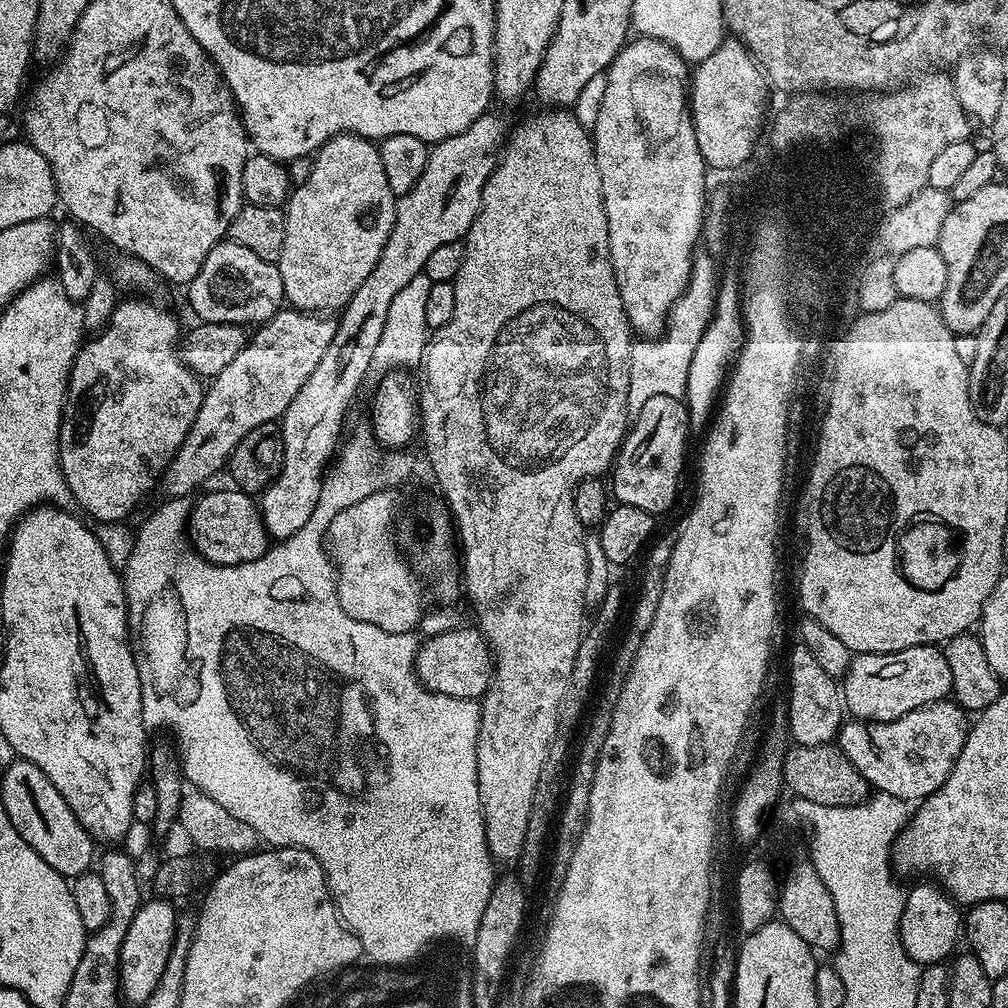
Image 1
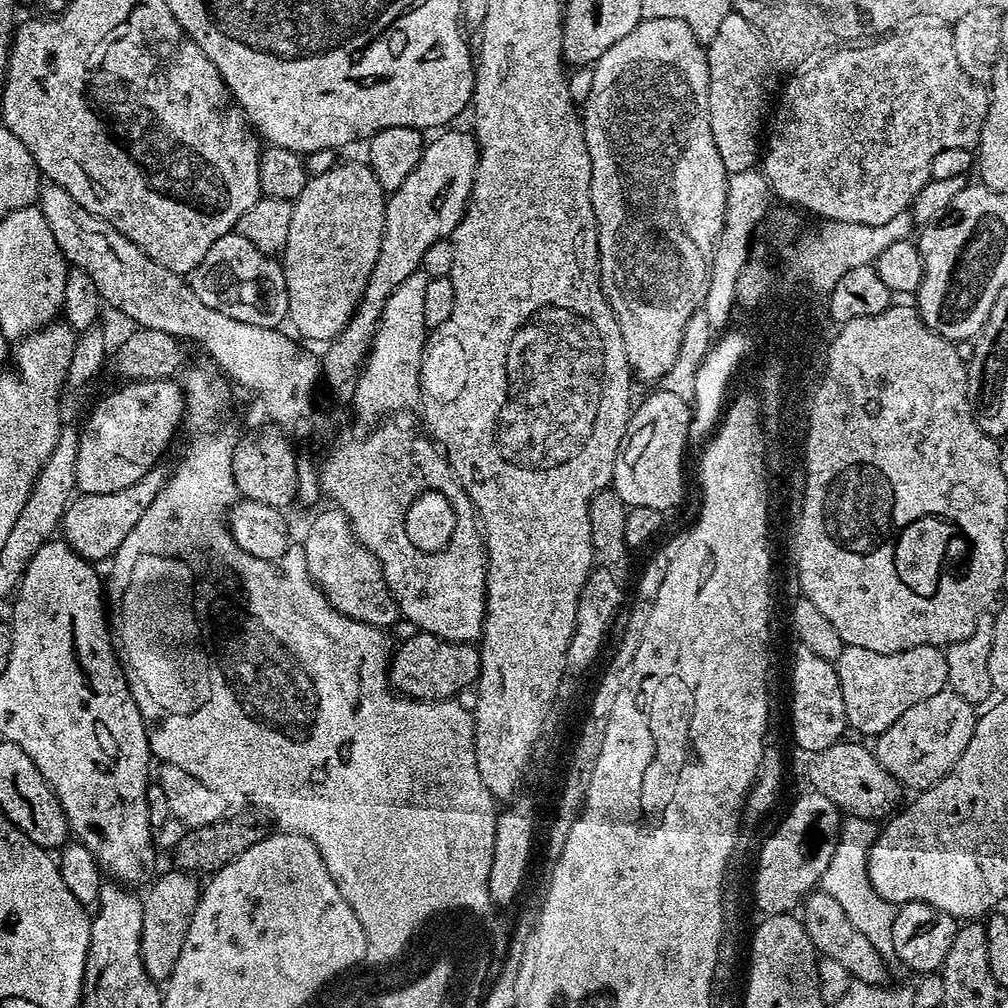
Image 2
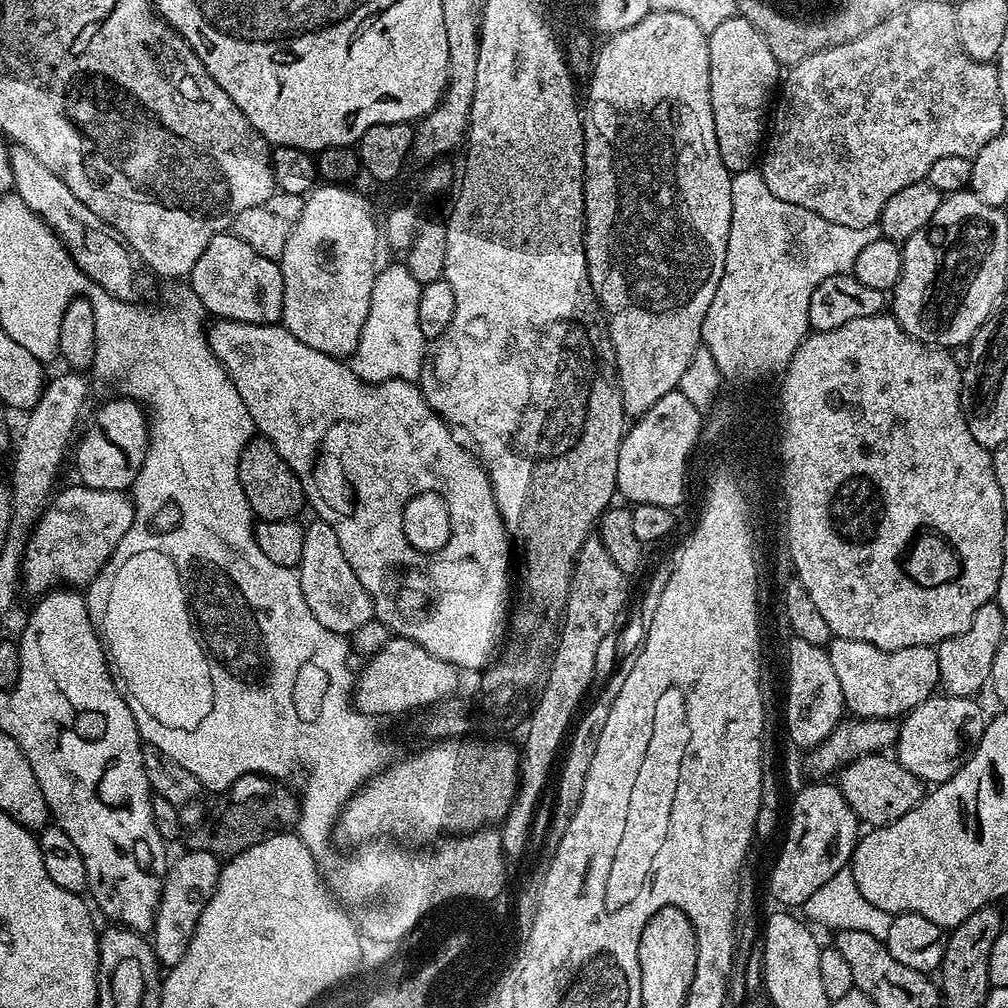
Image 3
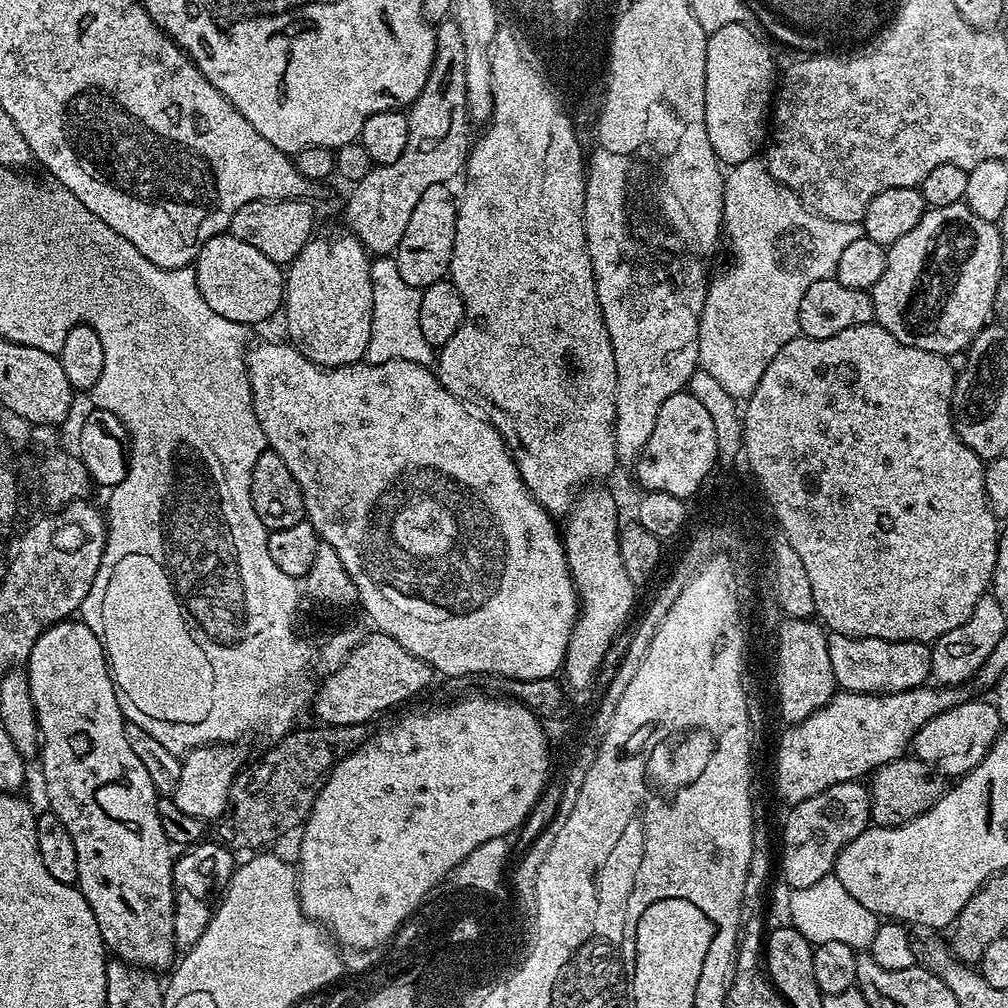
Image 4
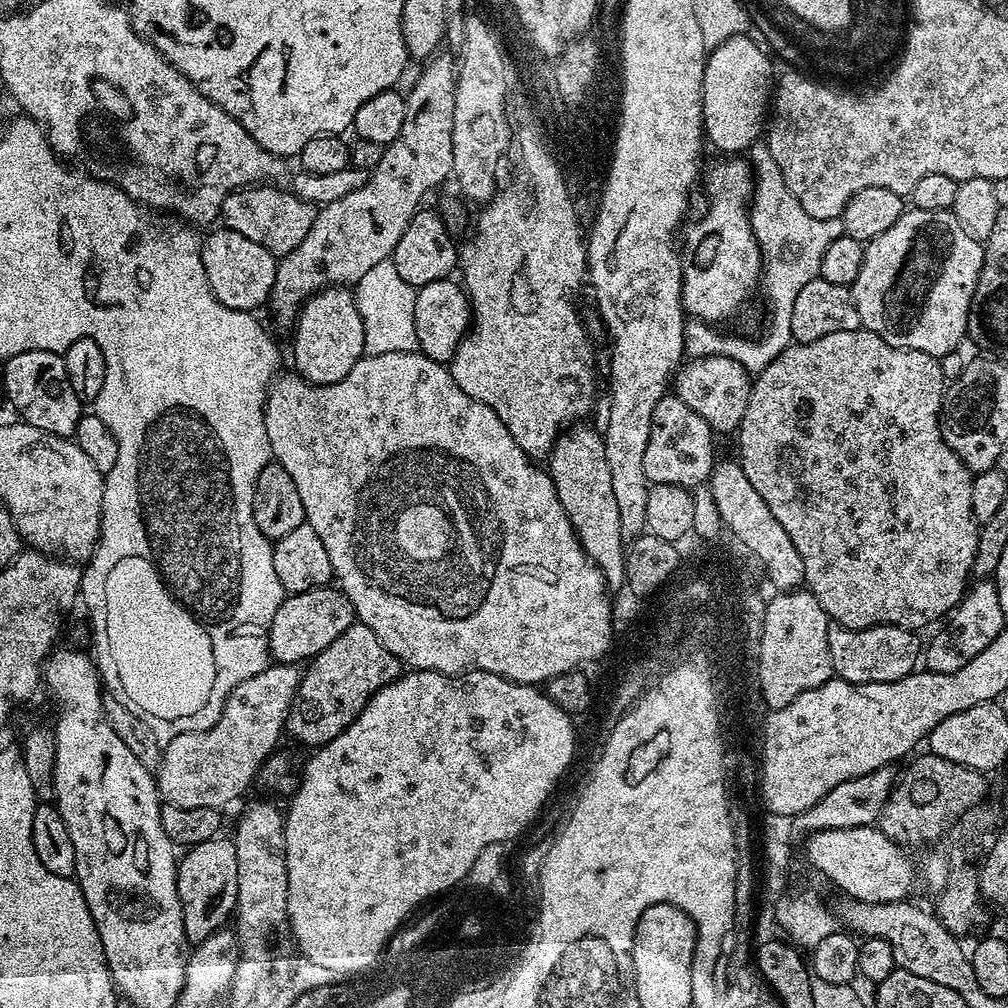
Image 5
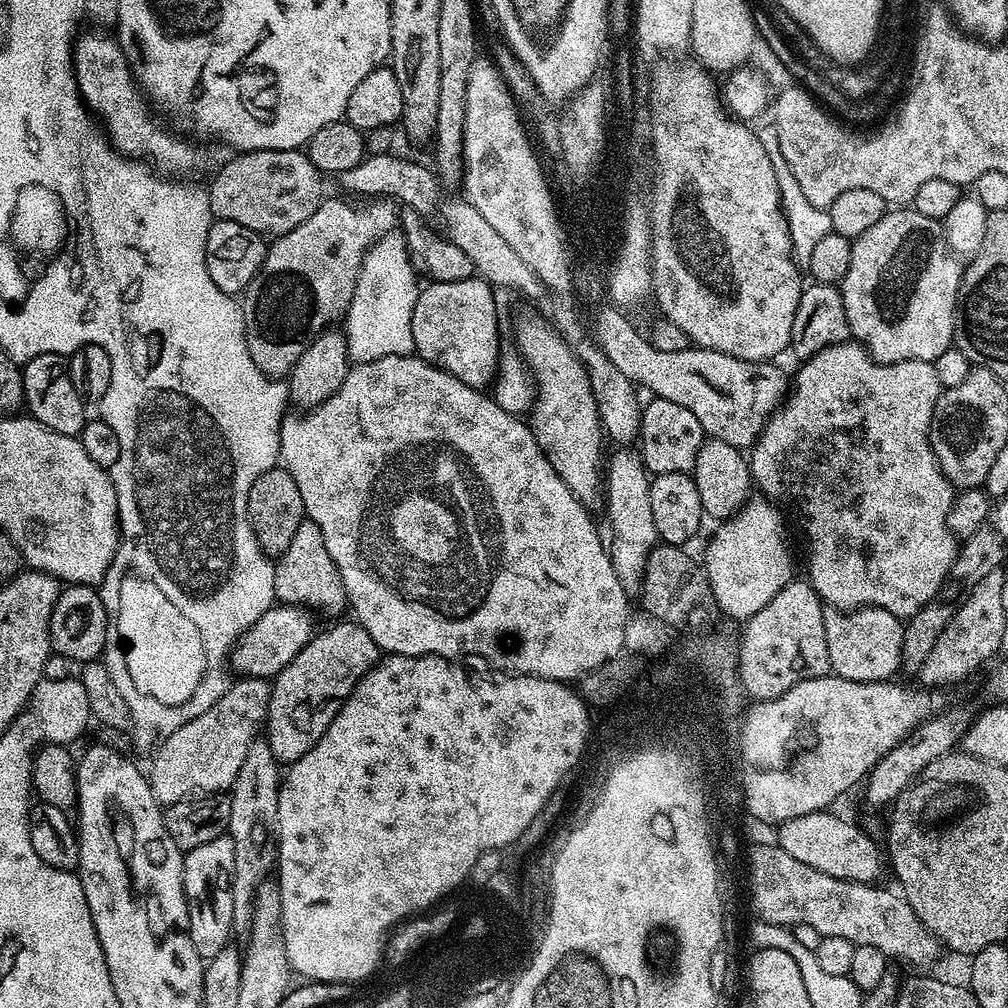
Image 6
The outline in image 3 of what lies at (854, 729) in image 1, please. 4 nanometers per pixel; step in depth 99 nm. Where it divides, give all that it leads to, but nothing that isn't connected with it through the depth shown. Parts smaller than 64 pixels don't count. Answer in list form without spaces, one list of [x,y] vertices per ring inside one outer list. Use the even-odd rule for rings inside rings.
[[[933,694],[929,700],[913,708],[899,721],[894,745],[895,759],[906,766],[910,774],[920,777],[925,785],[946,782],[960,768],[966,753],[984,733],[986,715],[976,702],[971,696]]]

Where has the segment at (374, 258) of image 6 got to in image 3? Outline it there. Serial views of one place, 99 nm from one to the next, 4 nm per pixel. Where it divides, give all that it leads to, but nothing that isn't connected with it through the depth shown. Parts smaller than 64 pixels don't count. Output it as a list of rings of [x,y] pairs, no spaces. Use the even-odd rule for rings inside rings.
[[[407,263],[388,264],[379,269],[370,294],[370,314],[362,326],[362,338],[353,350],[350,363],[354,374],[368,384],[387,380],[415,381],[424,369],[426,341],[422,326],[418,326],[418,302],[421,284],[410,274]]]

